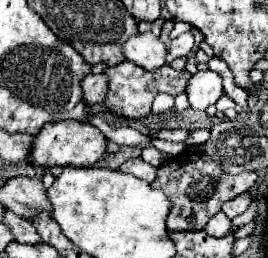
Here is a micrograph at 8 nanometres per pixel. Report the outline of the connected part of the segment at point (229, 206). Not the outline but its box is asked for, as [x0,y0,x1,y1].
[222,194,252,218]

